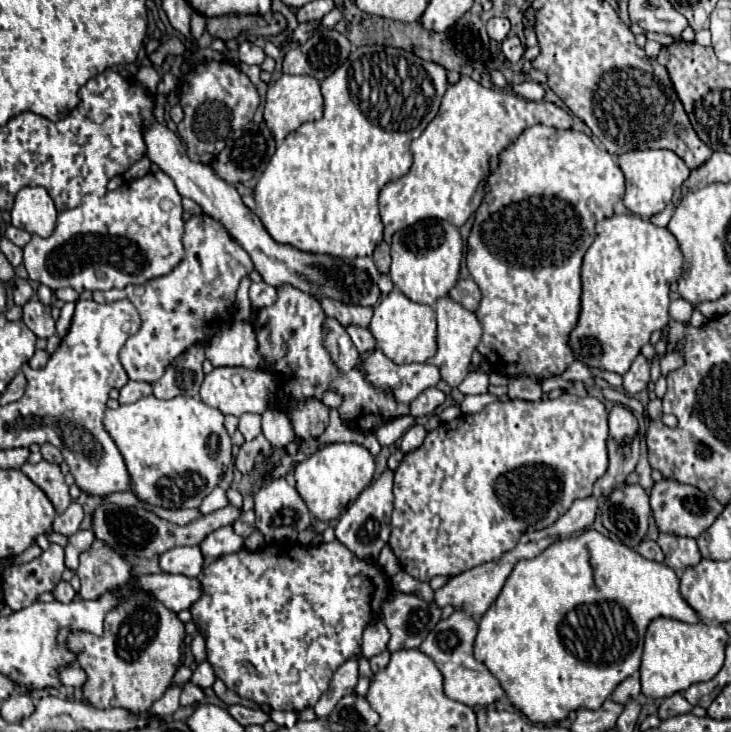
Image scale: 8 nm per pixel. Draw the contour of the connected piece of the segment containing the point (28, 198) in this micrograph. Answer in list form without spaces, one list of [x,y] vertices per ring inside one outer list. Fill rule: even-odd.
[[[26,186],[16,194],[12,208],[12,226],[46,238],[56,226],[56,216],[56,206],[42,186]]]

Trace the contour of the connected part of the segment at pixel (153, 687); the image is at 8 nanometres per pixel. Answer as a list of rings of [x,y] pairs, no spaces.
[[[132,592],[126,600],[108,612],[104,634],[92,636],[76,632],[68,636],[68,646],[78,652],[78,664],[88,674],[84,694],[96,708],[124,708],[130,714],[148,712],[164,696],[172,676],[184,656],[184,624],[178,616],[146,592]]]

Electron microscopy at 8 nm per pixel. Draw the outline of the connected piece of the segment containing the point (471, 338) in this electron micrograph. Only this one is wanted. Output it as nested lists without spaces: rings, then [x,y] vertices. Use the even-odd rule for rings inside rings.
[[[448,296],[440,298],[436,302],[434,310],[436,310],[436,318],[438,318],[438,334],[436,334],[438,350],[436,350],[436,354],[430,360],[426,360],[426,364],[438,366],[442,380],[446,380],[450,388],[456,388],[466,378],[466,374],[468,374],[470,356],[472,356],[472,352],[476,350],[476,346],[480,342],[482,326],[480,326],[478,318],[470,310],[462,308],[458,302],[450,300]]]

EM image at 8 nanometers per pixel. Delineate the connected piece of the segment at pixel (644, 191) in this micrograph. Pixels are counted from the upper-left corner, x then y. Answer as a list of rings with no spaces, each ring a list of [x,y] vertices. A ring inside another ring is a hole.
[[[630,150],[618,156],[618,164],[626,176],[624,206],[642,218],[650,218],[662,212],[672,200],[674,190],[680,188],[690,174],[686,164],[682,164],[682,158],[674,156],[670,150]]]

